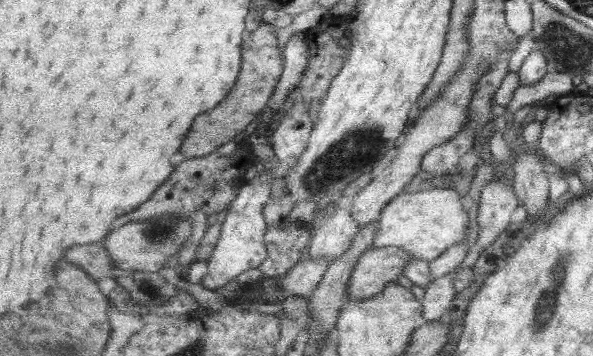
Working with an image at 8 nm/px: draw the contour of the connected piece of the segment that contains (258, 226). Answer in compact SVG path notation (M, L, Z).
M265 169L261 176L240 187L238 197L226 211L214 253L206 262L208 274L201 282L204 288L215 291L219 287L225 287L229 281L236 281L241 273L261 267L268 258L265 239L268 223L264 209L270 200L275 180L275 176L267 173Z

